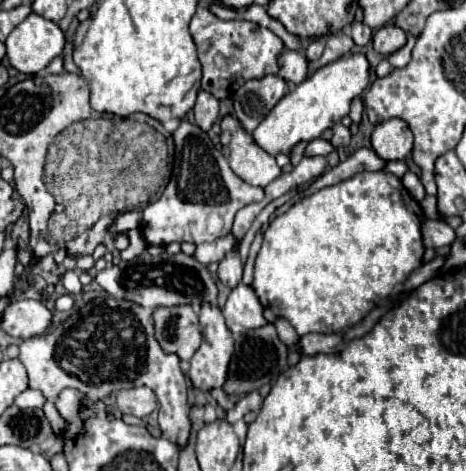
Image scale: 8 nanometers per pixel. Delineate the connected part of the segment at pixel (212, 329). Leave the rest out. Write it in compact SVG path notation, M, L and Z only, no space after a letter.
M202 306L200 332L202 332L202 344L190 360L188 378L192 380L194 388L198 388L202 392L210 392L214 388L222 388L228 380L228 364L230 364L230 358L234 352L234 340L232 340L232 334L224 322L222 310L218 306Z

